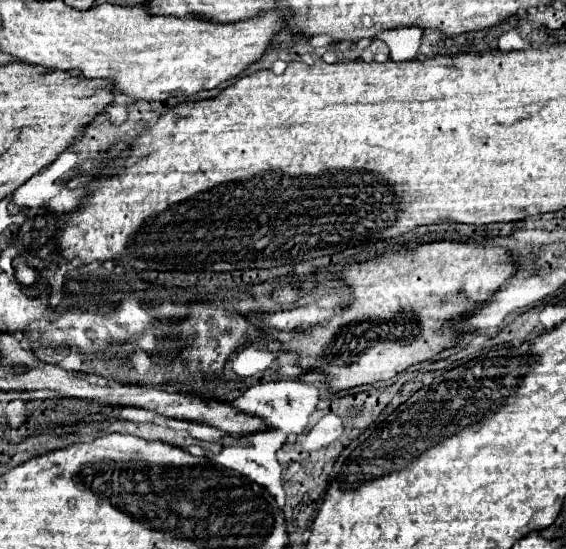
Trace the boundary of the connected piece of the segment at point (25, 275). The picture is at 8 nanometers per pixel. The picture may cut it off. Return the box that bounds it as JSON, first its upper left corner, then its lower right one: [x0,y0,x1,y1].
[16,259,38,287]

